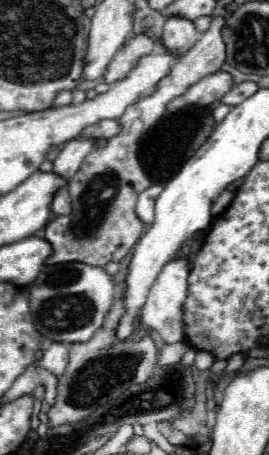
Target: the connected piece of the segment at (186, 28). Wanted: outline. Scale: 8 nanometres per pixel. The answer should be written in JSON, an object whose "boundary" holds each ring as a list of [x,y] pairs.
{"boundary":[[[167,17],[165,25],[163,25],[163,45],[181,55],[185,51],[189,51],[193,47],[193,43],[197,43],[197,39],[201,37],[201,33],[195,29],[193,21],[185,19],[185,17]]]}

